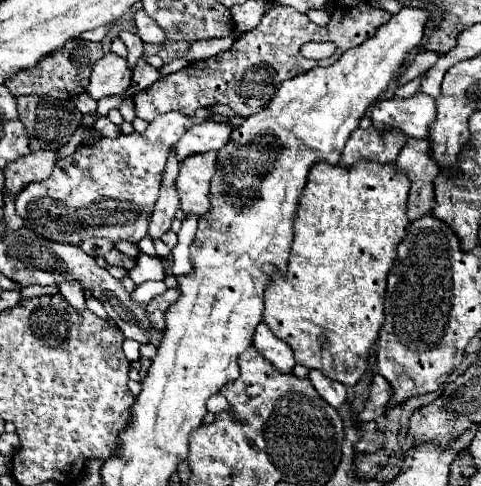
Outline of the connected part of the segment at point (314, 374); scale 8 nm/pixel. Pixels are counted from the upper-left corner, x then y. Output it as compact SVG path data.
M309 371L309 381L313 383L313 387L317 389L317 393L335 409L341 409L341 405L347 401L347 387L327 379L323 373L319 371Z

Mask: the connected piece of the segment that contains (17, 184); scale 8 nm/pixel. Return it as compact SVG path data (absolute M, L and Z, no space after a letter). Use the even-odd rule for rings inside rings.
M35 151L29 155L23 155L23 159L17 159L15 163L9 163L5 173L5 189L3 193L9 193L11 197L17 197L27 183L43 181L51 175L55 167L55 151Z

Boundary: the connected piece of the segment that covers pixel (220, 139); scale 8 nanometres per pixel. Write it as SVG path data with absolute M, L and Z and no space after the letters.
M207 119L201 123L195 123L183 139L179 139L173 147L175 155L179 161L187 159L189 155L205 153L211 149L221 149L231 135L231 125L227 121L217 121L217 119Z

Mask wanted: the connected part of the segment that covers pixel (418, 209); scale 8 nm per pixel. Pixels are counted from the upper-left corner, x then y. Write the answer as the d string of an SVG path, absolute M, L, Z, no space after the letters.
M409 139L401 149L395 165L411 181L411 191L407 201L409 221L429 215L435 201L433 181L439 175L439 167L435 167L437 163L429 157L429 141Z

